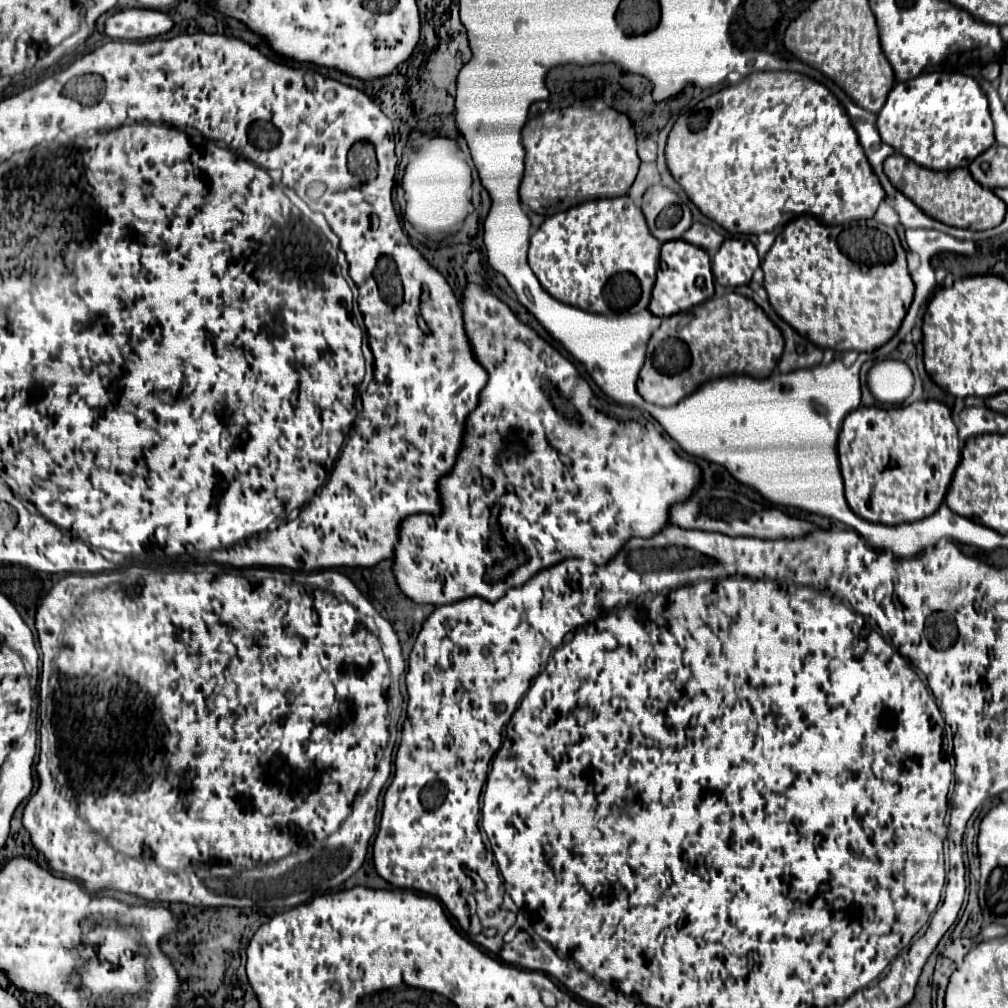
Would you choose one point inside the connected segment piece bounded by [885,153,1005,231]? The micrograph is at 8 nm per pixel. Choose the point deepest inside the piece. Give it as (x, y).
(955, 198)

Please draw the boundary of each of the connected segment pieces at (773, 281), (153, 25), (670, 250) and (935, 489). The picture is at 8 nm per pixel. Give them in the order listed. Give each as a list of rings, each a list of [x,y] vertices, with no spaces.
[[[801,215],[785,225],[785,229],[777,235],[773,247],[765,255],[761,269],[765,273],[763,287],[775,313],[791,323],[795,331],[807,335],[807,339],[811,339],[811,343],[815,343],[817,347],[841,353],[873,353],[875,349],[885,345],[897,333],[915,291],[907,271],[905,251],[903,247],[895,251],[895,245],[887,233],[871,229],[863,223],[827,227],[813,215]]]
[[[125,9],[105,21],[105,33],[111,39],[139,41],[167,33],[171,27],[171,17],[153,9]]]
[[[683,239],[663,243],[661,245],[661,263],[659,263],[649,311],[657,317],[675,315],[679,311],[687,311],[687,309],[707,301],[709,297],[713,297],[713,275],[711,275],[709,255],[703,249],[691,245]]]
[[[917,401],[917,403],[911,403],[907,407],[889,407],[889,409],[883,409],[883,407],[857,407],[855,411],[851,411],[845,421],[843,421],[843,429],[839,433],[839,445],[837,445],[837,453],[839,453],[839,463],[841,463],[841,475],[843,475],[843,481],[845,481],[845,497],[847,497],[847,503],[849,507],[853,509],[855,515],[859,515],[861,519],[865,521],[871,521],[871,523],[883,523],[883,525],[897,525],[897,519],[923,519],[927,515],[933,515],[939,505],[943,503],[945,499],[945,493],[947,493],[947,487],[951,483],[951,477],[955,473],[955,467],[959,465],[959,459],[961,459],[961,447],[959,447],[959,437],[957,437],[957,427],[951,419],[951,411],[947,405],[943,405],[941,401]]]

